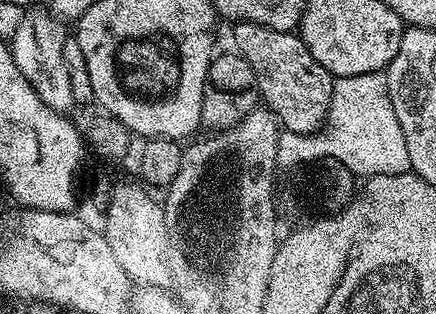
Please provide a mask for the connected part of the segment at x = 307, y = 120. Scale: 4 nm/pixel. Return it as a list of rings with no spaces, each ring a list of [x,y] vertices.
[[[237,22],[232,31],[232,43],[236,54],[250,61],[263,106],[273,111],[283,130],[299,135],[313,135],[324,126],[330,101],[334,77],[325,67],[318,65],[300,40],[299,34],[290,31],[275,31],[257,23]]]

